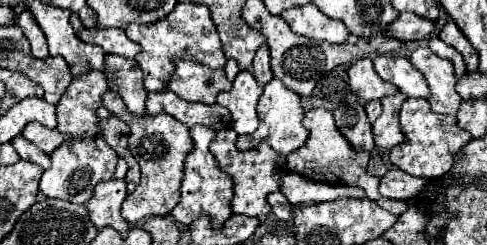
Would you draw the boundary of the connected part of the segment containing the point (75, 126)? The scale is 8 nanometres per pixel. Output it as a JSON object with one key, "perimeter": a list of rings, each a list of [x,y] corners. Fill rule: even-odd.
{"perimeter":[[[89,70],[81,76],[75,76],[67,88],[67,92],[61,96],[57,110],[57,130],[71,136],[71,142],[61,144],[51,154],[51,168],[47,168],[41,176],[39,190],[49,198],[61,198],[75,204],[87,204],[93,198],[93,190],[99,182],[113,180],[115,166],[119,162],[113,148],[105,142],[99,126],[97,108],[103,104],[103,94],[111,90],[105,78],[105,72],[101,70]]]}

